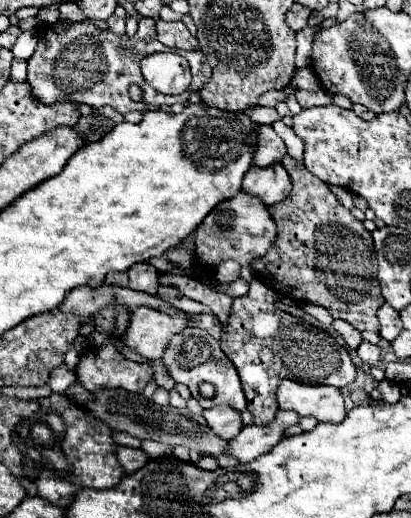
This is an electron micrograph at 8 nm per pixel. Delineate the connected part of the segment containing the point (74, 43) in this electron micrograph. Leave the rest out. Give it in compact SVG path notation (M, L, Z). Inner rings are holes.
M142 19L140 25L138 25L138 31L134 37L128 37L128 35L116 35L112 33L110 29L106 31L98 31L94 29L92 25L86 25L86 23L70 23L70 21L58 21L54 25L50 25L42 35L40 35L40 41L38 41L38 47L34 51L34 55L28 59L28 79L30 81L30 93L44 105L50 105L50 103L56 103L56 101L70 101L70 103L84 103L84 105L90 105L90 107L98 107L98 105L110 105L114 107L118 113L128 113L128 111L144 111L146 105L160 105L160 107L170 107L174 103L186 103L188 97L202 89L202 85L210 79L210 65L204 57L204 53L182 53L178 51L178 55L182 55L188 63L190 63L190 69L192 69L192 85L186 93L182 95L162 95L158 91L154 91L142 77L140 73L140 61L152 53L158 53L158 51L166 51L166 47L154 37L154 23L152 19ZM130 85L138 85L140 89L144 89L144 101L132 101L130 95L128 95L128 89Z

